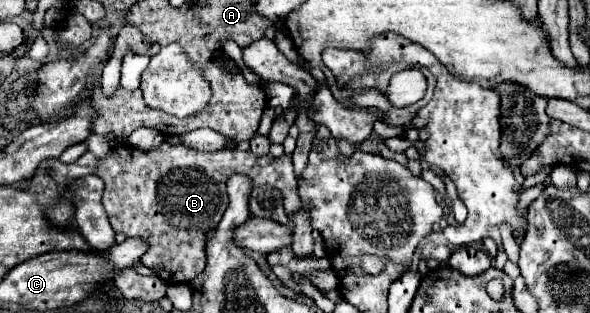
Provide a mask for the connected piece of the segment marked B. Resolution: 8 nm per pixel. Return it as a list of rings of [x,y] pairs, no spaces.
[[[163,143],[161,149],[141,153],[141,149],[133,149],[129,145],[119,145],[115,151],[109,153],[107,159],[99,161],[97,175],[105,181],[105,193],[103,193],[103,207],[107,211],[107,217],[111,221],[111,227],[115,233],[123,233],[127,237],[139,237],[149,241],[149,251],[143,257],[143,265],[153,269],[165,283],[189,283],[193,277],[203,273],[205,269],[205,233],[211,227],[217,227],[225,209],[227,209],[227,191],[225,183],[231,175],[243,173],[253,179],[255,185],[271,185],[277,187],[285,201],[283,205],[289,209],[289,219],[293,213],[301,209],[301,199],[297,195],[297,177],[293,171],[291,155],[283,153],[281,157],[273,155],[255,155],[251,151],[235,151],[235,149],[223,149],[215,153],[197,151],[185,145],[171,145]]]

